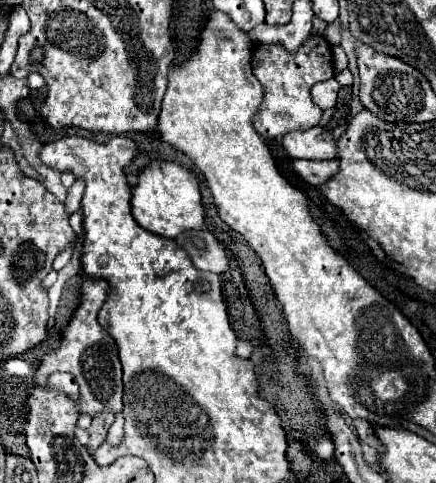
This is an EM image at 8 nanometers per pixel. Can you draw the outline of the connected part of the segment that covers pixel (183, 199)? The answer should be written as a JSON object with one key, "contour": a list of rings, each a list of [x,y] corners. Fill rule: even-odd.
{"contour":[[[153,159],[139,173],[139,181],[133,187],[131,213],[143,229],[169,239],[175,239],[185,229],[201,229],[205,221],[205,213],[201,205],[199,181],[191,171],[187,171],[183,165],[175,161]]]}

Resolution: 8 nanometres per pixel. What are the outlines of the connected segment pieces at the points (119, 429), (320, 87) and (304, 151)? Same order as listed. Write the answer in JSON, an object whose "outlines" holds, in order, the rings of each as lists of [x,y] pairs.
{"outlines":[[[[120,412],[115,414],[115,421],[110,427],[105,441],[111,443],[111,445],[121,445],[121,441],[123,441],[123,427],[124,417],[123,413]]],[[[335,79],[321,81],[311,87],[311,97],[321,109],[333,109],[337,101],[337,93],[339,93],[339,83]]],[[[321,125],[287,133],[281,145],[295,159],[337,159],[337,139]]]]}

